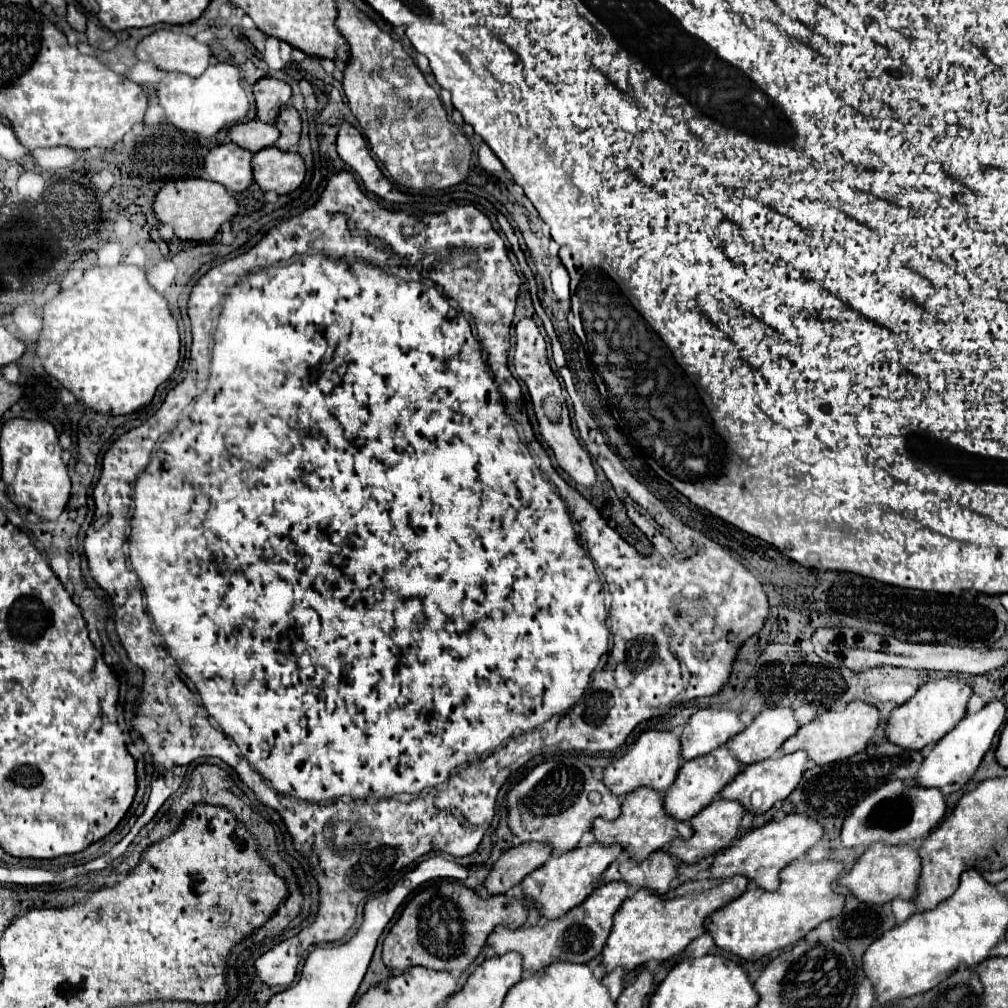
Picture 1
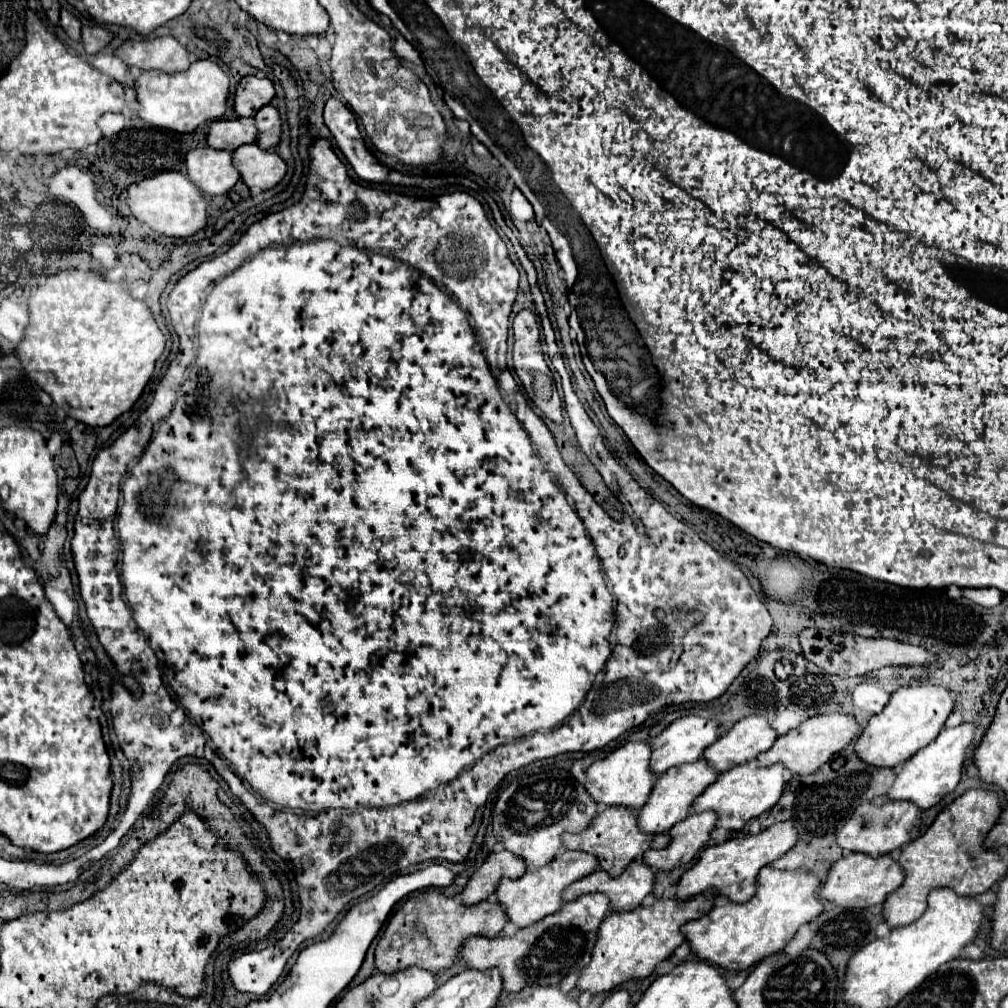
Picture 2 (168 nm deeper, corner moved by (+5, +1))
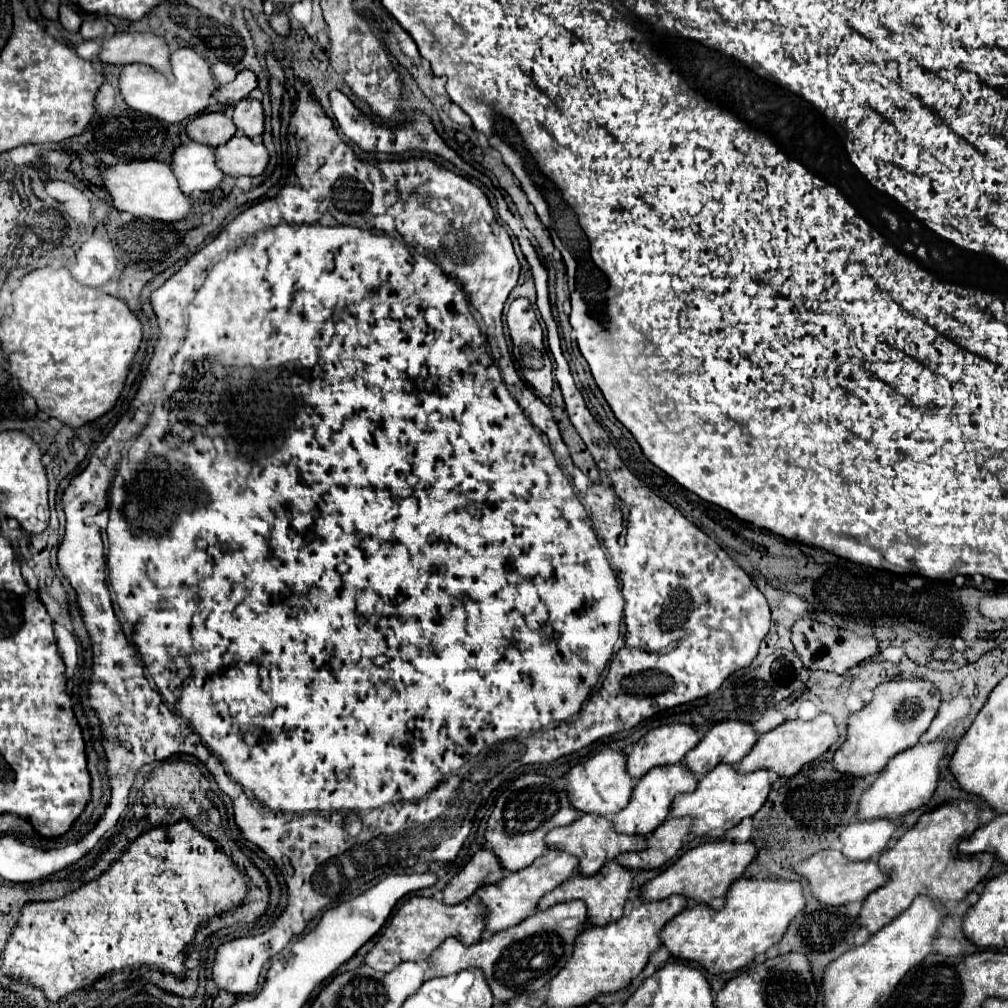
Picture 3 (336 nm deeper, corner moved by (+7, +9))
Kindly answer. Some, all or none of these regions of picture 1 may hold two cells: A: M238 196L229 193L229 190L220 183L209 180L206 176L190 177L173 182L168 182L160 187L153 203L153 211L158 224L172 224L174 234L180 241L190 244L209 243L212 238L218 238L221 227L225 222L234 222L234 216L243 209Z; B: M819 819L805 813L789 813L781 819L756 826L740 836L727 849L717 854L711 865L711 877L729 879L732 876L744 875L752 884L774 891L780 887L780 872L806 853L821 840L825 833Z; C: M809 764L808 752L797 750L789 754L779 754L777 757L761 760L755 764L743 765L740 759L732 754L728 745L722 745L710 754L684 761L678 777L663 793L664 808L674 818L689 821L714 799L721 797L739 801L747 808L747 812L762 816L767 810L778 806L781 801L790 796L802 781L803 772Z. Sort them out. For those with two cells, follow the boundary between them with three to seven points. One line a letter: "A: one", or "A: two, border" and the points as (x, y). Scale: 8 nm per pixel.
A: one
B: one
C: two, border (743, 765), (734, 779), (719, 793), (720, 796)

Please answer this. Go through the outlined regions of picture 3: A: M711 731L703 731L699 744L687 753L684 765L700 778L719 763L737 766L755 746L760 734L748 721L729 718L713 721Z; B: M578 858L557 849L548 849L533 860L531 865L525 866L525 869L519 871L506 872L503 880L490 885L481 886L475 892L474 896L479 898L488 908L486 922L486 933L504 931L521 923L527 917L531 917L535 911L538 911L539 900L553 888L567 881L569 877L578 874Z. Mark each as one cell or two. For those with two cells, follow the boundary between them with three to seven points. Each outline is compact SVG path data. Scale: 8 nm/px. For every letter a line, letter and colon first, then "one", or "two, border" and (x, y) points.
A: one
B: one

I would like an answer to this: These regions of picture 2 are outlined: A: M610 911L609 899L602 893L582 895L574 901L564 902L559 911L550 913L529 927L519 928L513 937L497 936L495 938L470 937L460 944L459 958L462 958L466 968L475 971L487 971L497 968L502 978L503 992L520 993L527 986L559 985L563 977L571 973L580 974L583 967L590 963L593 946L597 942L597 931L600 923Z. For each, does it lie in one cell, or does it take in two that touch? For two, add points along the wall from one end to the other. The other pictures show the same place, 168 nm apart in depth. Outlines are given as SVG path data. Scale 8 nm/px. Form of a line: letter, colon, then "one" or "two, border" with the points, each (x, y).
A: one

